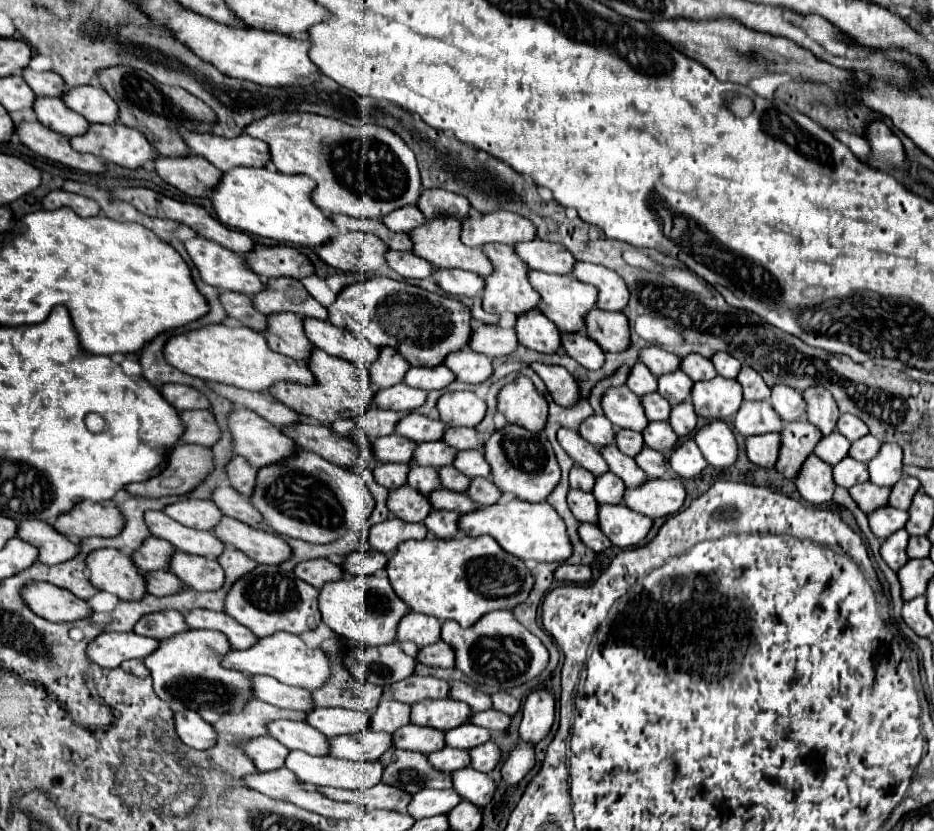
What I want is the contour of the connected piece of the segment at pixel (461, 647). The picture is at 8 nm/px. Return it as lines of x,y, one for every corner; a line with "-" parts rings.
493,611
491,615
479,619
475,627
469,629
459,627
459,623
455,621
447,621
443,623
441,637
457,651
455,665
473,683
493,687
495,691
507,691
511,687
523,685
539,677
549,663
547,647
541,643
539,637
527,631
511,611

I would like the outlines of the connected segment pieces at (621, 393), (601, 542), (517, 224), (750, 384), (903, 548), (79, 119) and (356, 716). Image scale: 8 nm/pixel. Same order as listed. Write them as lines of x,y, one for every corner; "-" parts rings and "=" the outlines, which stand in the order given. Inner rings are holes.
627,385
613,387
605,393
603,411
615,429
643,431
649,425
641,399
635,399
635,395
627,391
=
581,523
579,525
579,535
583,539
583,543
593,549
595,553
601,553
609,547
613,547
613,543
603,535
603,531
597,527
597,525
591,525
591,523
=
493,211
485,215
469,215
463,221
463,243
483,249
487,243
517,245
537,239
537,229
529,219
511,211
=
743,365
743,371
739,373
737,381
743,385
743,393
747,401
767,401
771,397
771,389
757,375
757,371
753,371
747,365
=
903,529
903,531
897,531
895,535
891,535
881,545
881,555
883,555
883,559
887,561
887,565
893,571
899,571
909,561
909,557
907,557
907,543
909,543
909,533
=
37,97
33,111
39,123
43,123
49,129
55,129
59,135
65,135
65,137
79,137
89,129
87,119
83,119
83,115
69,109
63,103
63,99
=
315,707
315,711
307,713
307,723
327,737
357,735
361,731
367,731
369,719
371,715
367,711
353,711
353,709

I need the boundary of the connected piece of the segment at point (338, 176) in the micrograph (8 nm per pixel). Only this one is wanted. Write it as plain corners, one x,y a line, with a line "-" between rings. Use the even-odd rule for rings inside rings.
279,113
279,115
267,115
267,119
261,119
259,123
251,123
245,131
251,137
257,137
265,141
271,149
271,161
277,167
277,171
285,175
307,175
317,181
317,189
313,193
315,205
321,207
327,215
351,215
361,219
381,219
389,215
395,209
401,209
405,205
417,203
421,195
421,175
417,169
417,161
413,151
403,143
399,135
393,131
367,123
363,127
353,127
337,119
327,119
321,115
311,113

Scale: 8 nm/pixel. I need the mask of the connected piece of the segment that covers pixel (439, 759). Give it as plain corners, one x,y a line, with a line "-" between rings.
445,747
443,751
435,751
429,757
429,763
439,769
439,771
445,771
445,773
453,773
457,769
463,769
463,767
469,767
471,765
471,757
467,751
459,751
459,749
453,749
453,747

